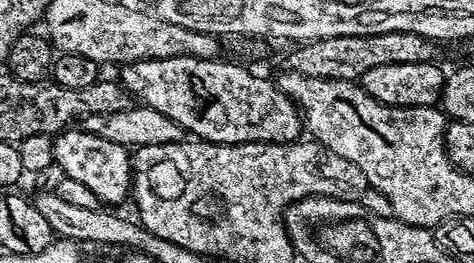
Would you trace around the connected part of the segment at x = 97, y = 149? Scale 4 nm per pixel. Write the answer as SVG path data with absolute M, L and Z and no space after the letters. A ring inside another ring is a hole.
M65 129L52 140L56 164L64 170L65 176L82 181L90 193L94 193L104 205L116 205L130 195L132 190L132 160L129 148L114 145L106 137L98 137L83 129Z

